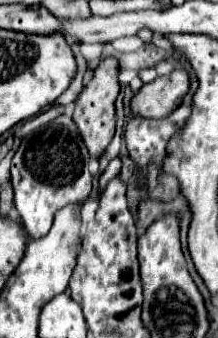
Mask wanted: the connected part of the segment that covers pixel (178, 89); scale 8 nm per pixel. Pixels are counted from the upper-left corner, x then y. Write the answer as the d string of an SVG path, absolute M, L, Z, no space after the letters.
M173 71L169 75L157 77L155 81L143 85L131 99L133 115L145 119L167 117L179 107L183 95L189 91L189 77L185 71Z

